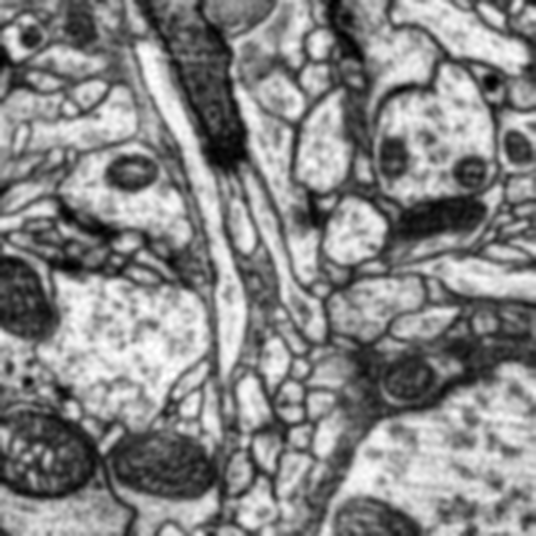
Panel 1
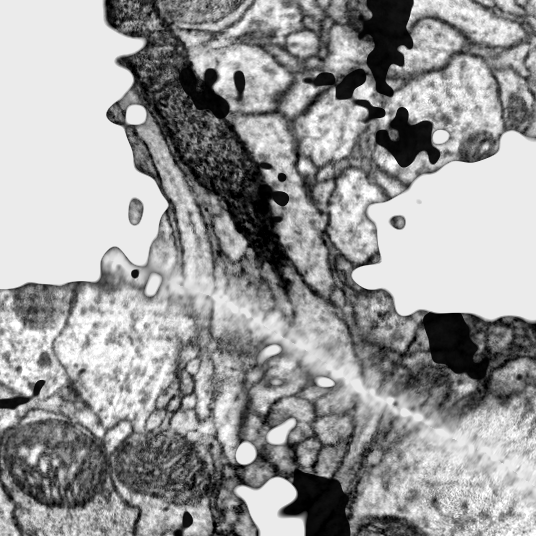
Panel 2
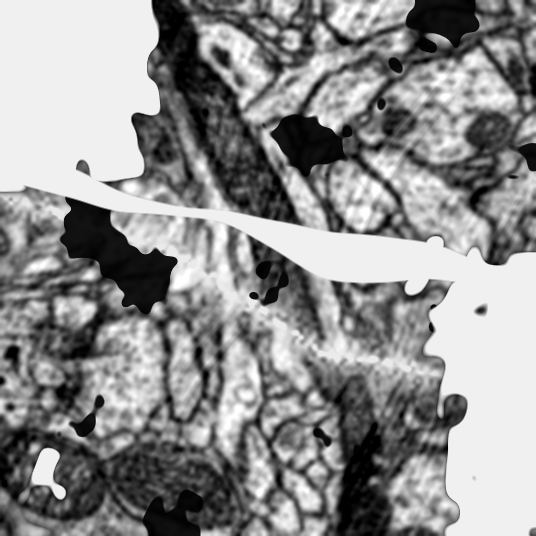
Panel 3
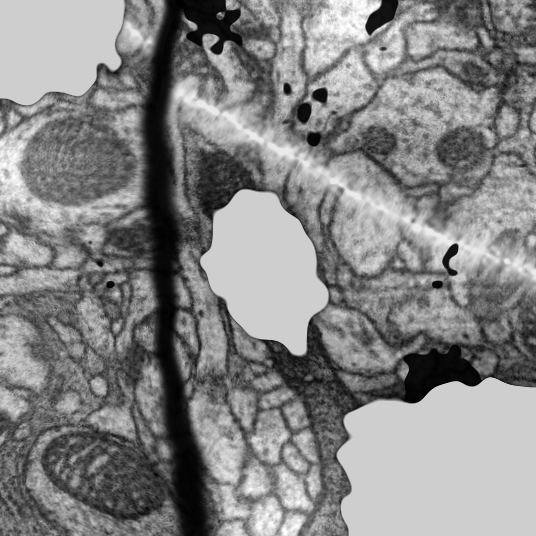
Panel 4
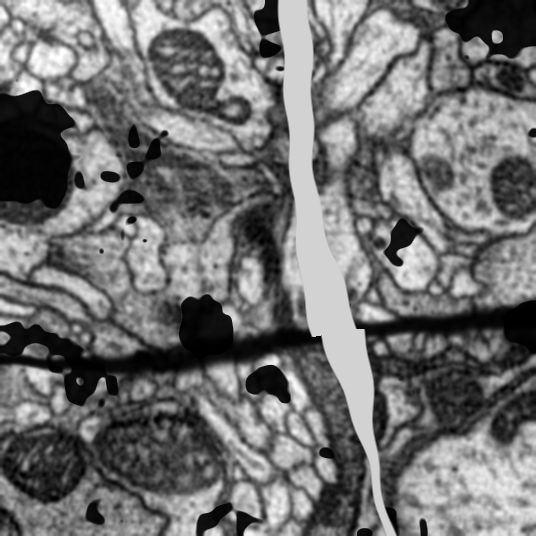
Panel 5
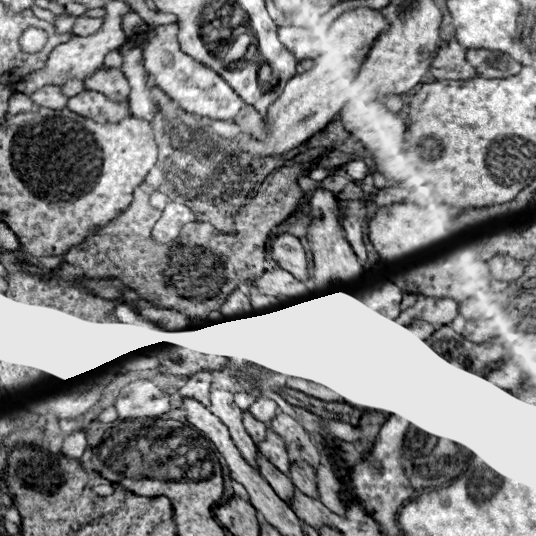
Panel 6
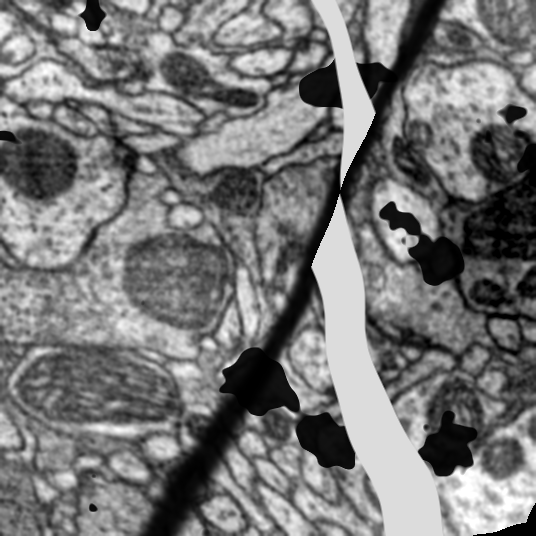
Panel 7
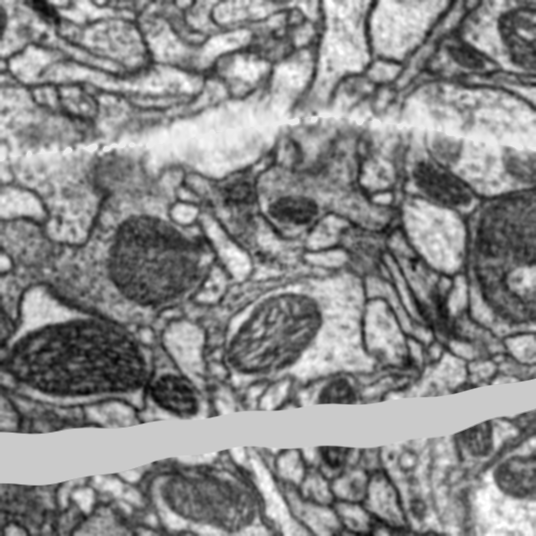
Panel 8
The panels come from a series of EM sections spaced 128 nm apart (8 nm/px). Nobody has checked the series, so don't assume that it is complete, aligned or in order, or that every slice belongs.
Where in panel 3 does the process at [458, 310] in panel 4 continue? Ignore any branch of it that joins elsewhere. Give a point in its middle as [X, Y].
[413, 327]

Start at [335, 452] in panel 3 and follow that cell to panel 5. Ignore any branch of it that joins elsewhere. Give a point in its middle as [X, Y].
[316, 420]

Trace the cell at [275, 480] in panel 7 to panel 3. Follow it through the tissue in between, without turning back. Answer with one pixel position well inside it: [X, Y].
[242, 394]

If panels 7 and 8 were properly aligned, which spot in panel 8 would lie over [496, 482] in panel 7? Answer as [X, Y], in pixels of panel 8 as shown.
[500, 493]

